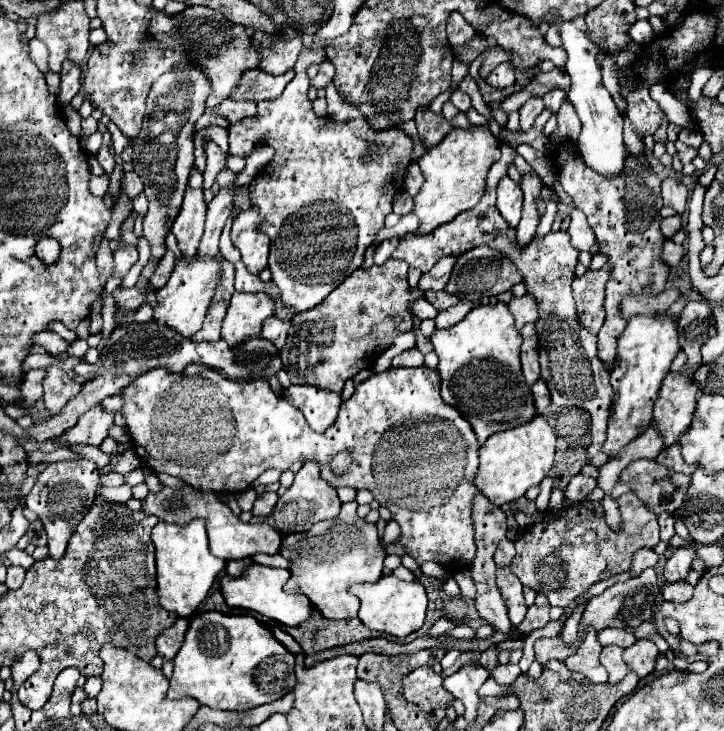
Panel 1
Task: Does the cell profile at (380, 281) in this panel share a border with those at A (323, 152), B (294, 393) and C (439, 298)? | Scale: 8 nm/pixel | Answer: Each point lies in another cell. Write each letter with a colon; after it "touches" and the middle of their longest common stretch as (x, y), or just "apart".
A: touches (328, 293)
B: touches (318, 386)
C: apart

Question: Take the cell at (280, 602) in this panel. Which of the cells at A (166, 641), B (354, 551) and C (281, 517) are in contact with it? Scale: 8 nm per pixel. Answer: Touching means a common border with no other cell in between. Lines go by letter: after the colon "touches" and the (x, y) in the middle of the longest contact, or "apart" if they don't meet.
A: apart
B: touches (296, 591)
C: apart

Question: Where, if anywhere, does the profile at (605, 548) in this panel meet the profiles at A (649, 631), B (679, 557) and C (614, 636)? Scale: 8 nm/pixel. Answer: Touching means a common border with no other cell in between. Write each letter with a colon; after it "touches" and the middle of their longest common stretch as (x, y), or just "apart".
A: apart
B: apart
C: apart

